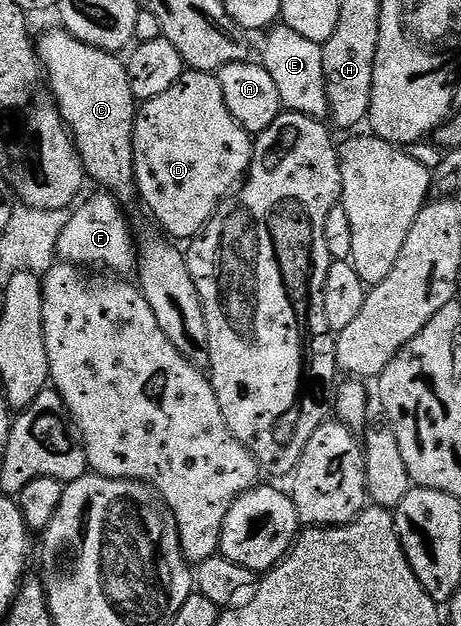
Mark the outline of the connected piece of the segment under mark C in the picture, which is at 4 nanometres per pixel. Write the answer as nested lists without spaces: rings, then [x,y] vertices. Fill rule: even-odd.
[[[55,26],[51,32],[37,37],[36,51],[42,67],[48,77],[50,93],[58,104],[58,112],[63,123],[74,137],[74,145],[78,148],[78,156],[86,175],[91,181],[98,183],[99,189],[105,190],[119,198],[134,196],[134,118],[136,101],[130,89],[130,79],[126,66],[115,53],[105,52],[96,46],[88,46],[80,42],[70,32],[61,26]]]

